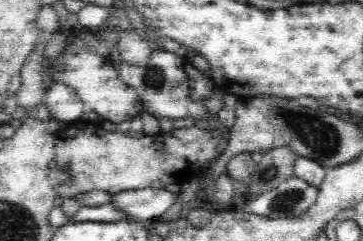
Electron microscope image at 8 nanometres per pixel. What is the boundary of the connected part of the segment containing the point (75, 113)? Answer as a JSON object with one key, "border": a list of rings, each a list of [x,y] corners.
{"border":[[[55,83],[45,93],[44,105],[53,118],[64,123],[80,119],[81,114],[85,111],[83,102],[77,98],[73,89],[61,83]]]}

